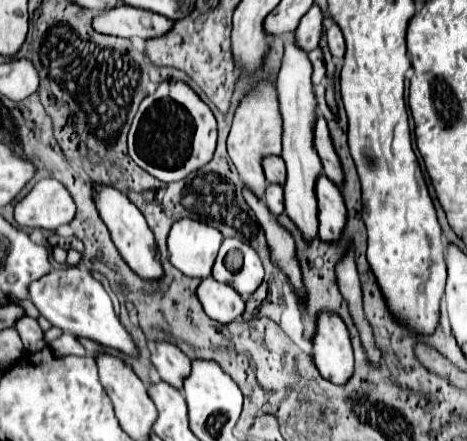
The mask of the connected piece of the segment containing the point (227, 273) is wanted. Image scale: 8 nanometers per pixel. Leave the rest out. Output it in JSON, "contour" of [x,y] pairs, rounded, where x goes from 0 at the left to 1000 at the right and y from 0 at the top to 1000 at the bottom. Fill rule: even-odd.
{"contour":[[[478,542],[465,592],[456,601],[456,628],[507,655],[529,678],[563,637],[563,601],[546,565],[512,542]]]}

